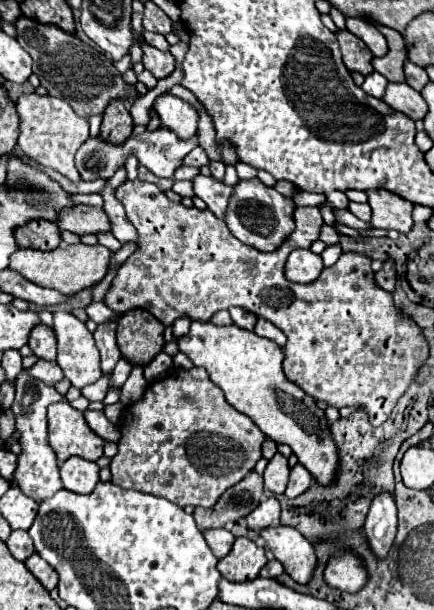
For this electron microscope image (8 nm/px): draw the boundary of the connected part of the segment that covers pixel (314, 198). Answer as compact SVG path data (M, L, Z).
M296 193L294 203L298 207L302 207L302 205L320 205L320 203L326 203L326 197L320 195L320 193Z

